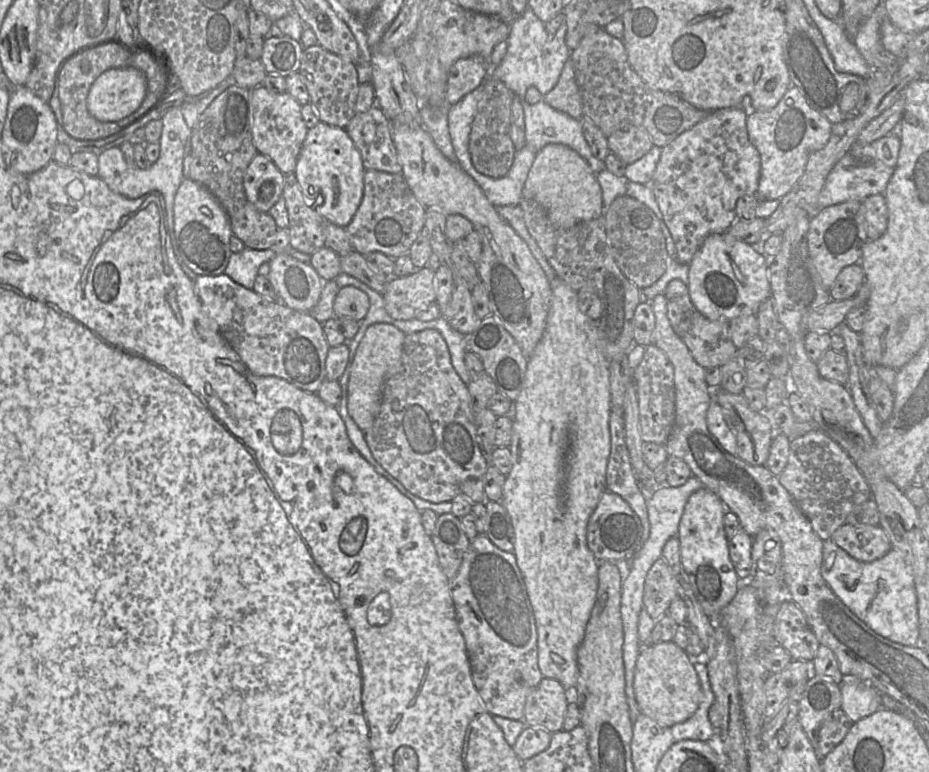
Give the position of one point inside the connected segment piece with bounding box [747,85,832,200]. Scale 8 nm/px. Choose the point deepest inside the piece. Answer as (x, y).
(785, 136)

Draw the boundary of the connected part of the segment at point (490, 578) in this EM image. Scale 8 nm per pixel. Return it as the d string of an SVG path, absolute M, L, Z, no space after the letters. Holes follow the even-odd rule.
M478 534L470 540L461 566L450 580L450 593L458 627L465 641L472 681L482 704L491 715L523 720L527 696L544 677L538 666L534 613L515 555L499 549L485 534ZM516 672L521 674L521 680L514 678Z

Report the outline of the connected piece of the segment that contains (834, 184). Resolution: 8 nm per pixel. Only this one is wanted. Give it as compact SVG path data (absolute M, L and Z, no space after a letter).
M895 132L867 145L857 142L853 144L828 174L819 196L820 209L846 201L862 202L865 198L876 194L884 195L886 186L895 170L899 151L900 139Z

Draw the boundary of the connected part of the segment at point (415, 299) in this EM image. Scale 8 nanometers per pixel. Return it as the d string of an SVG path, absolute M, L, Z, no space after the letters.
M428 266L408 276L391 276L383 293L387 313L397 320L411 320L436 302L435 271Z

